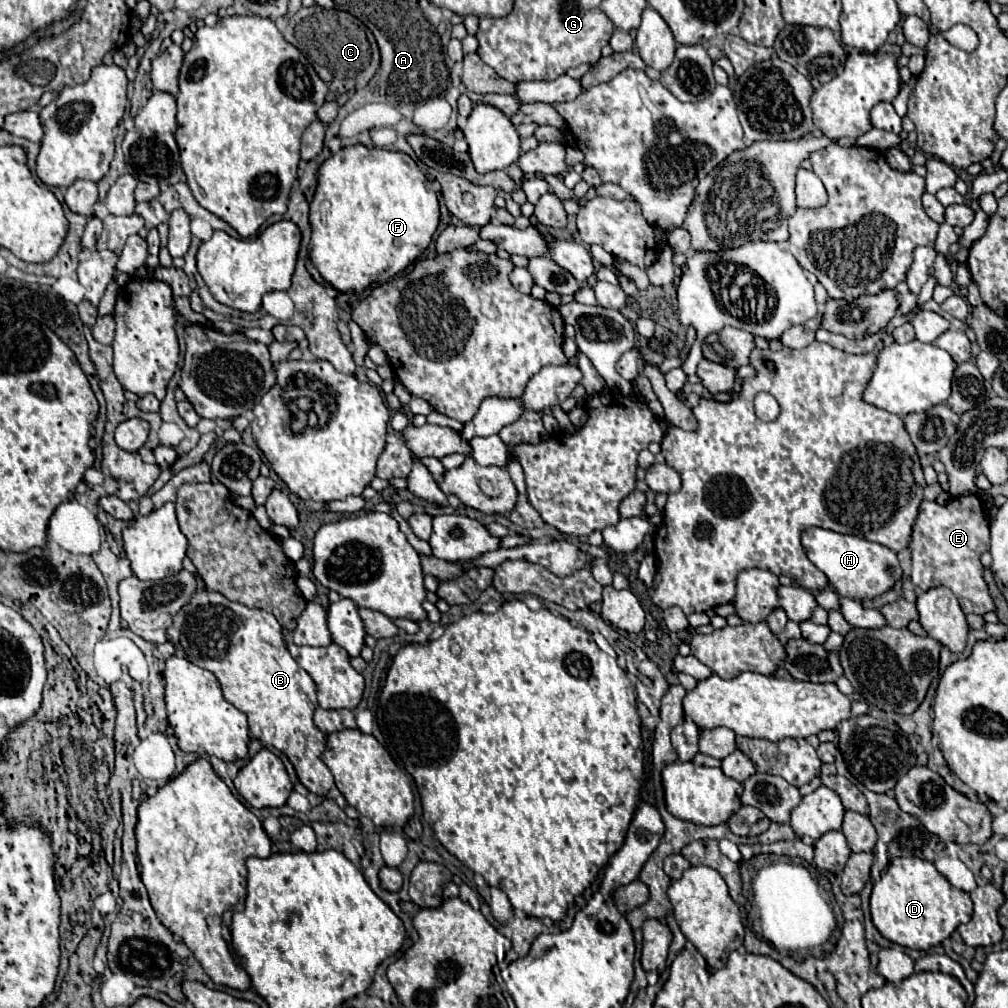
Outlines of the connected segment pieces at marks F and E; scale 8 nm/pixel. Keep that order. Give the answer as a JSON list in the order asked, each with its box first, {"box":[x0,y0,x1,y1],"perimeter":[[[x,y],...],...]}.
[{"box":[309,144,439,294],"perimeter":[[[363,144],[347,146],[327,158],[317,176],[319,182],[309,214],[309,224],[313,230],[309,258],[319,274],[339,292],[361,294],[369,286],[393,278],[415,262],[431,244],[439,224],[439,200],[425,174],[407,154],[385,148],[367,148]]]},{"box":[909,494,993,616],"perimeter":[[[975,494],[953,498],[945,506],[939,506],[937,502],[923,502],[913,524],[909,548],[913,560],[911,582],[923,592],[945,586],[957,596],[965,614],[983,616],[993,610],[993,600],[981,574],[981,554],[989,548],[989,522],[985,506]]]}]

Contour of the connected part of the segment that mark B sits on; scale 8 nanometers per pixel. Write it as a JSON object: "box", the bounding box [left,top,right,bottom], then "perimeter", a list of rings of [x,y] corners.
{"box":[167,590,335,796],"perimeter":[[[197,590],[173,616],[167,638],[173,642],[177,656],[215,674],[225,700],[245,712],[253,738],[285,752],[301,784],[313,794],[327,796],[335,782],[321,760],[327,738],[313,724],[313,712],[319,706],[317,688],[287,652],[281,624],[271,612],[247,608],[219,592]]]}

